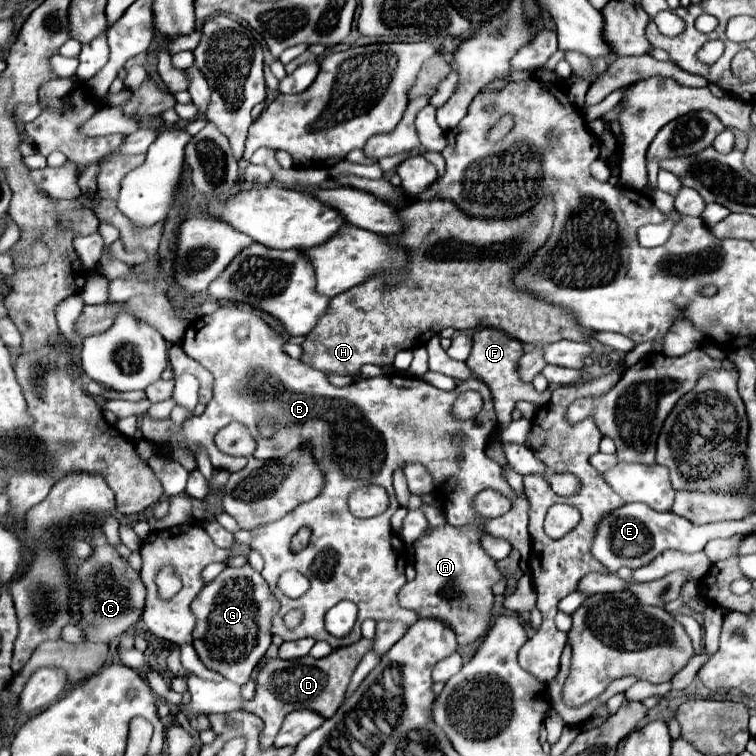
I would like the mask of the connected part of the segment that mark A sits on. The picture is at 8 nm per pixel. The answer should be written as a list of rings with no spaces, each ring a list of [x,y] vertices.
[[[445,525],[441,529],[429,529],[429,533],[425,537],[415,541],[417,577],[413,581],[409,581],[405,587],[401,587],[401,591],[399,591],[399,603],[403,605],[403,609],[415,611],[419,615],[419,619],[445,621],[445,625],[449,625],[455,631],[459,647],[473,643],[489,629],[489,621],[493,617],[493,607],[495,607],[495,595],[493,595],[491,587],[493,587],[493,583],[497,583],[501,579],[501,571],[497,569],[495,561],[481,549],[481,545],[477,545],[481,535],[483,535],[483,531],[479,527]]]

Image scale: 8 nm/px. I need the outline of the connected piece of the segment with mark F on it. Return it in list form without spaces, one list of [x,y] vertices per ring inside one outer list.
[[[485,327],[485,329],[477,329],[473,335],[473,349],[467,357],[467,367],[481,379],[485,381],[489,387],[491,387],[491,393],[493,393],[493,399],[495,399],[495,411],[497,411],[497,421],[499,421],[499,427],[505,429],[509,423],[511,423],[511,411],[515,409],[515,403],[517,401],[529,401],[533,405],[545,405],[551,397],[551,389],[547,391],[537,391],[531,383],[525,383],[521,381],[519,373],[517,373],[517,367],[519,367],[519,359],[523,357],[525,349],[523,349],[523,343],[515,337],[509,337],[505,331],[501,329],[491,329],[491,327]]]

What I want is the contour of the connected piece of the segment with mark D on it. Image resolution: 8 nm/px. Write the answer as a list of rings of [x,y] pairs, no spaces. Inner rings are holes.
[[[361,639],[349,647],[341,647],[335,649],[329,657],[323,659],[313,659],[313,657],[301,657],[297,661],[269,661],[257,679],[257,695],[251,701],[245,701],[243,709],[257,713],[265,727],[261,733],[261,747],[271,747],[281,723],[285,719],[287,713],[291,713],[293,709],[317,709],[317,713],[321,713],[323,717],[333,717],[333,713],[339,709],[339,705],[343,703],[345,697],[345,689],[349,685],[349,679],[353,675],[353,671],[357,669],[361,657],[371,651],[371,643],[369,639]]]

